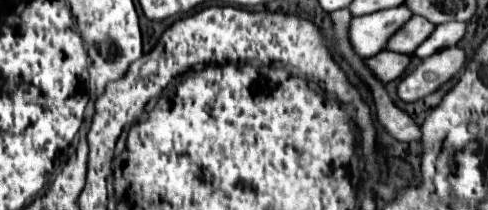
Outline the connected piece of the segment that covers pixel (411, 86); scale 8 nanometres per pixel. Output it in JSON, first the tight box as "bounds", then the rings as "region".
{"bounds":[398,47,464,101],"region":[[[448,47],[440,53],[422,59],[416,69],[406,73],[398,83],[398,97],[402,101],[418,101],[452,79],[464,67],[464,51],[460,47]]]}

